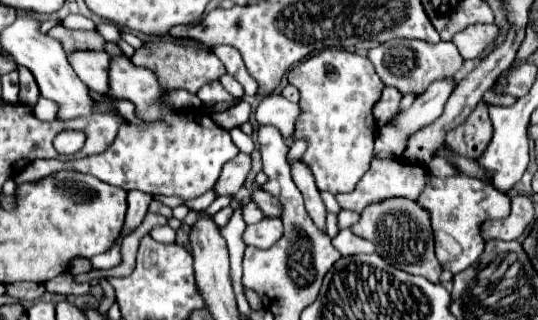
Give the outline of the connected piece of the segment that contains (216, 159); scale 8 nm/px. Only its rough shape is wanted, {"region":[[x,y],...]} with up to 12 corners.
{"region":[[112,57],[106,97],[132,101],[104,155],[32,161],[126,191],[196,199],[240,152],[208,113],[164,105],[156,73]]}

